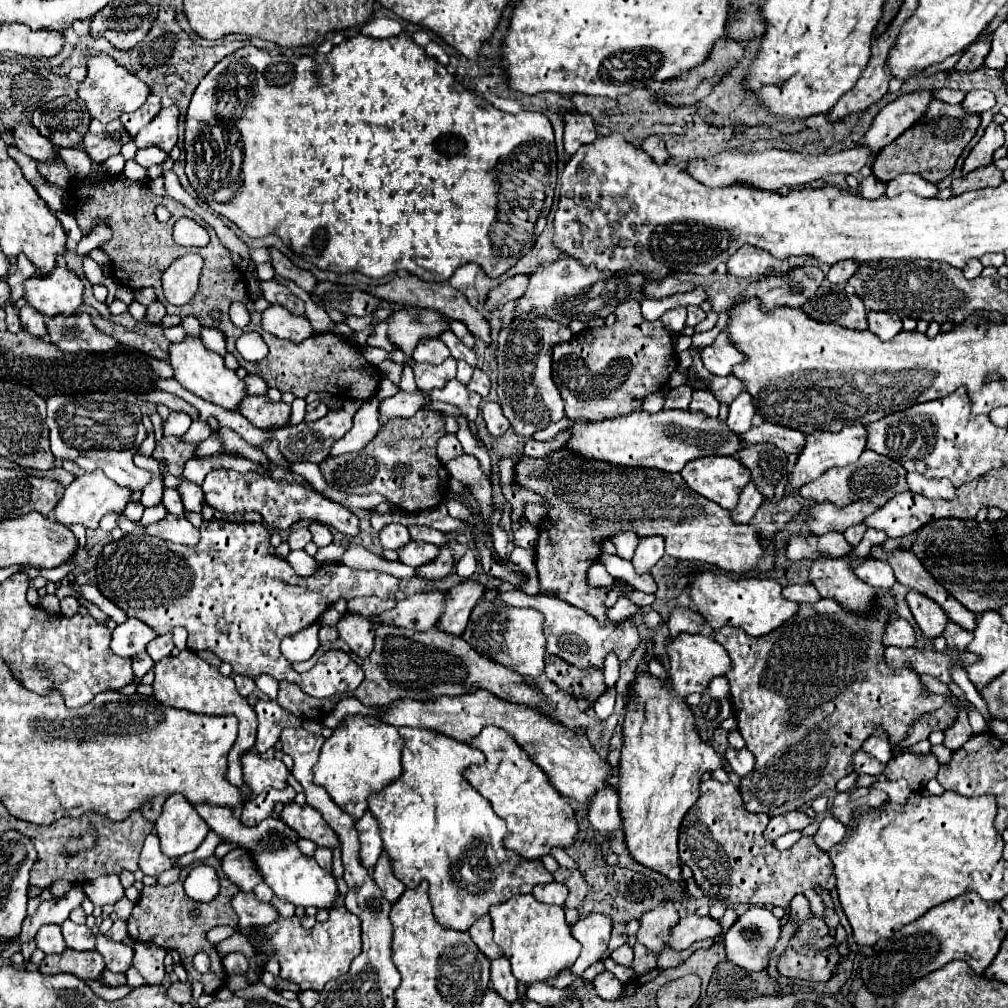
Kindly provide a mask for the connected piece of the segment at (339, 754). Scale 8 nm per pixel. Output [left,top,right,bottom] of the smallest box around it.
[312,716,404,820]

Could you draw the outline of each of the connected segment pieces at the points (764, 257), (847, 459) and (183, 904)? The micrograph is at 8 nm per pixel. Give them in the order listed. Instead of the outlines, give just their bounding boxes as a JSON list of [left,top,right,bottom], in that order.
[[726,246,810,278],[790,426,866,490],[128,856,238,1004]]

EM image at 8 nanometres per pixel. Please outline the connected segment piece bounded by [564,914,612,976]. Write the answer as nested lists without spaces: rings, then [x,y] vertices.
[[[588,914],[580,918],[572,926],[572,932],[574,932],[574,938],[582,944],[582,952],[578,960],[572,966],[568,966],[564,972],[572,976],[582,976],[582,972],[588,966],[598,962],[608,948],[610,930],[612,930],[612,922],[604,914]]]

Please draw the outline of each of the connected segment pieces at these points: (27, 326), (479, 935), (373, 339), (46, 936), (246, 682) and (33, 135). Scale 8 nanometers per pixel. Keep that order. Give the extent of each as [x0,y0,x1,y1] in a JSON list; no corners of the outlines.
[[18,306,46,336],[468,914,502,958],[367,321,397,352],[36,924,66,954],[232,674,256,696],[14,124,56,162]]

